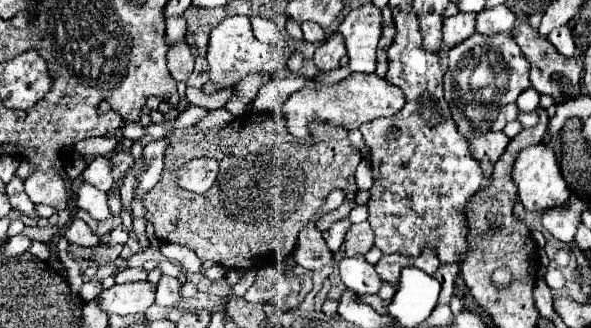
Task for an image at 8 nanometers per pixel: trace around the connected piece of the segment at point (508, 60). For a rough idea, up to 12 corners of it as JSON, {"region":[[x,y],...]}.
{"region":[[513,36],[449,50],[445,100],[463,136],[527,90]]}

